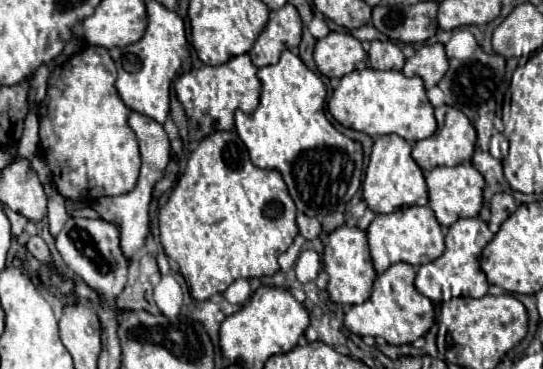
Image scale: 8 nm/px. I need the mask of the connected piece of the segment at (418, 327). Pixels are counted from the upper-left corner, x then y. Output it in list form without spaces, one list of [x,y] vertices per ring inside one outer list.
[[[395,263],[383,275],[375,279],[371,297],[361,303],[353,305],[345,315],[345,327],[355,335],[371,335],[383,337],[389,345],[403,345],[413,343],[417,337],[423,337],[429,327],[433,325],[433,303],[429,297],[419,293],[413,285],[415,269],[409,263]]]

